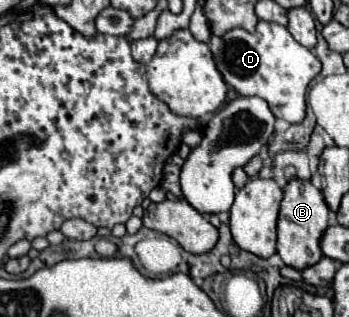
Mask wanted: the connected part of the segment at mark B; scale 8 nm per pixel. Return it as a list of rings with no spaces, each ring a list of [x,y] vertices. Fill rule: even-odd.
[[[294,177],[286,183],[278,217],[278,245],[276,245],[276,251],[286,265],[294,269],[304,269],[312,263],[318,263],[318,259],[322,257],[318,241],[324,229],[328,227],[328,213],[330,209],[324,201],[322,191],[316,189],[310,179]]]

